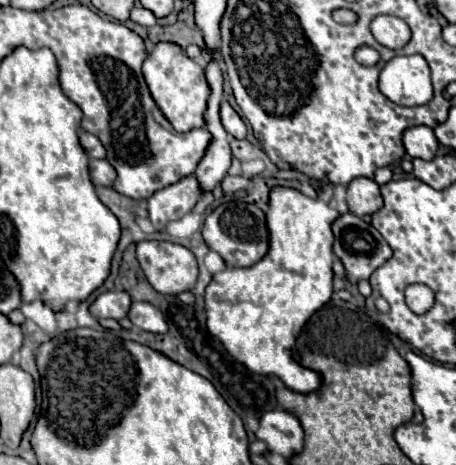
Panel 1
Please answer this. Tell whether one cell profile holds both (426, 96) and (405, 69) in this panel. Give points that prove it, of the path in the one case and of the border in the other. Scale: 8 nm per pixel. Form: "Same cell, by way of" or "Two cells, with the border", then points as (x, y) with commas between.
Same cell, by way of (413, 80)

